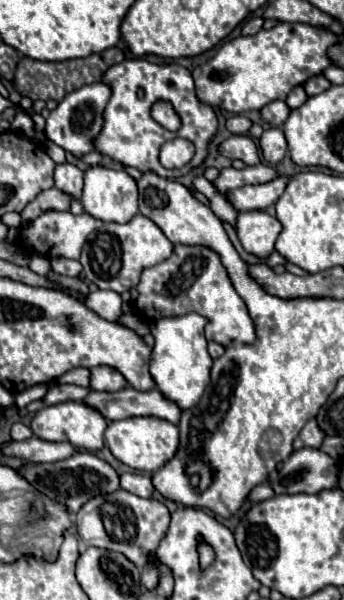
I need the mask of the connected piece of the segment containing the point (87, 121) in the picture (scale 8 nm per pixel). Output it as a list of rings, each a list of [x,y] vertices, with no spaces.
[[[104,83],[84,85],[72,93],[68,93],[68,97],[64,97],[58,103],[58,107],[54,111],[50,111],[50,117],[46,119],[46,129],[44,129],[46,137],[78,159],[88,155],[90,151],[96,149],[94,143],[104,125],[104,109],[108,105],[108,99],[110,99],[110,89]]]

